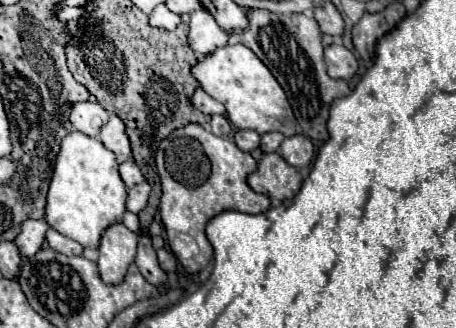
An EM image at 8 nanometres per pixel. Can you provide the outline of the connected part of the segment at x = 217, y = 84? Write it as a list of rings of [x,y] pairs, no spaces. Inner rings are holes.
[[[225,45],[213,55],[203,57],[193,67],[193,77],[213,99],[225,105],[227,119],[237,129],[253,129],[259,135],[279,131],[285,137],[293,137],[297,133],[297,121],[285,91],[263,61],[251,49],[245,49],[245,45]]]

